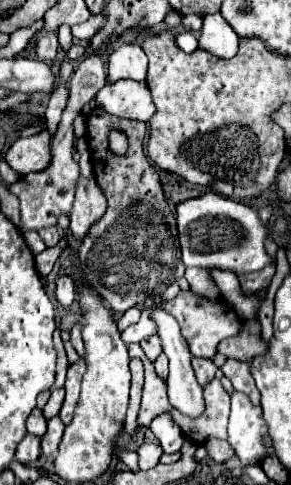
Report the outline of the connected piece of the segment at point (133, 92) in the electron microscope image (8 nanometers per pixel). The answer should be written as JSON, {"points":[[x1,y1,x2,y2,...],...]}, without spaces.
{"points":[[121,79,113,85,105,85,97,93,97,105,107,113,123,119,137,119,147,123,155,113,155,105,145,83]]}

